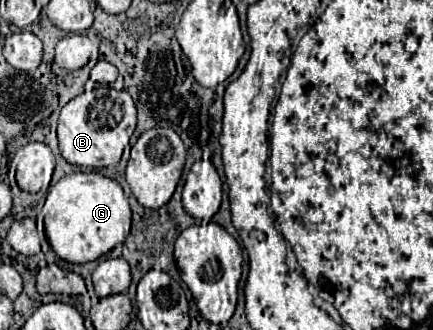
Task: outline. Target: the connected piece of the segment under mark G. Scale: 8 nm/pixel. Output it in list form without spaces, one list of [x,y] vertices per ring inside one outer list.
[[[70,173],[66,177],[62,177],[46,195],[46,203],[42,207],[42,215],[44,215],[44,227],[46,227],[46,239],[50,243],[50,247],[54,249],[54,253],[68,261],[68,263],[88,263],[88,261],[96,261],[102,255],[110,253],[118,243],[124,243],[126,235],[130,233],[132,213],[128,199],[124,197],[122,187],[118,185],[118,181],[108,179],[100,173]]]

